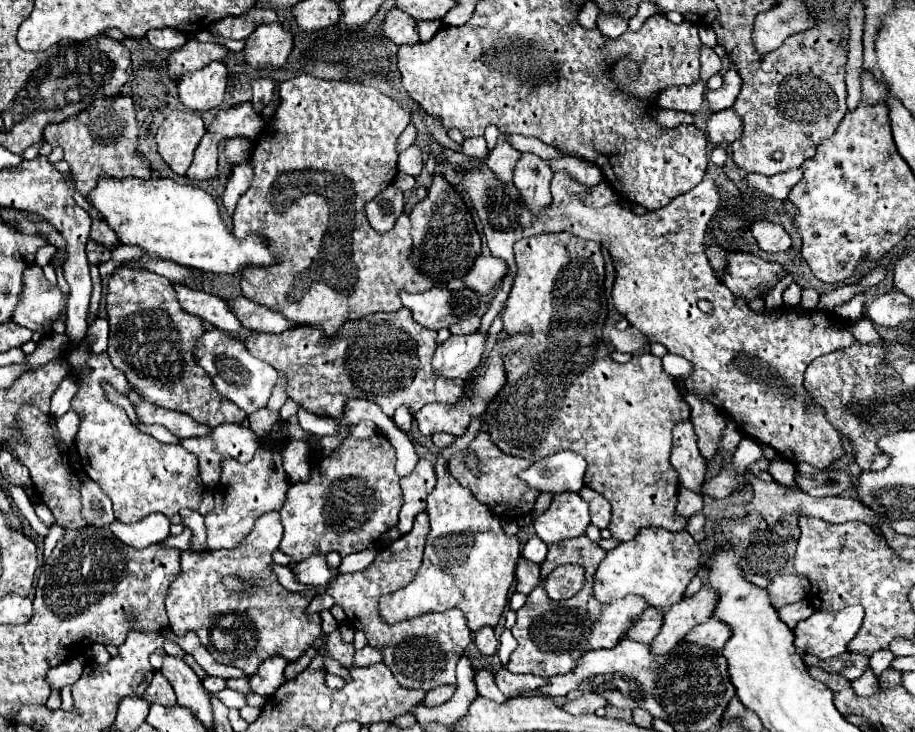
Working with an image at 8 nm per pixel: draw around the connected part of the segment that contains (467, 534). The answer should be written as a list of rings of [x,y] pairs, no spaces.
[[[442,454],[436,458],[436,478],[438,482],[428,496],[426,508],[430,516],[430,534],[422,566],[408,586],[380,598],[380,614],[386,622],[394,624],[426,612],[460,608],[466,614],[472,632],[482,626],[496,626],[514,584],[514,566],[520,558],[520,538],[508,536],[500,518],[480,504],[468,488],[460,486],[460,482],[450,474],[448,462]]]

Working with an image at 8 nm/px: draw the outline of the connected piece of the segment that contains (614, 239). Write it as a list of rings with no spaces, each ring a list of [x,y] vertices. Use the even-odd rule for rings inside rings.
[[[482,156],[482,158],[484,158],[484,160],[480,162],[478,168],[470,168],[470,170],[460,172],[460,176],[458,176],[458,186],[462,186],[462,190],[468,194],[468,198],[472,200],[474,210],[478,212],[478,216],[480,216],[480,220],[482,220],[484,234],[486,234],[488,248],[490,248],[492,256],[498,256],[498,258],[504,258],[504,260],[508,260],[508,262],[514,262],[514,252],[512,252],[514,242],[518,242],[520,238],[526,238],[526,236],[548,234],[548,232],[562,232],[562,230],[568,230],[568,232],[572,232],[574,236],[580,236],[580,238],[586,238],[586,240],[602,242],[602,246],[612,254],[612,260],[614,260],[614,266],[616,266],[616,282],[614,282],[614,290],[612,290],[614,308],[630,322],[630,326],[638,328],[638,330],[648,338],[648,342],[660,342],[660,344],[664,344],[664,346],[668,348],[668,352],[678,354],[678,356],[682,356],[682,358],[686,358],[686,360],[692,362],[692,372],[684,378],[684,384],[686,384],[686,390],[688,390],[688,392],[700,394],[702,398],[706,398],[708,402],[712,402],[716,408],[720,408],[720,412],[724,412],[732,422],[736,422],[738,430],[744,432],[744,436],[748,436],[748,438],[752,438],[752,440],[756,440],[756,442],[762,442],[762,444],[772,446],[772,448],[780,454],[780,458],[784,458],[784,460],[788,460],[788,462],[792,462],[792,464],[808,462],[812,468],[826,470],[832,462],[836,462],[838,458],[842,458],[842,456],[846,454],[840,432],[836,432],[836,428],[832,428],[832,424],[828,424],[828,420],[824,418],[824,408],[820,408],[820,406],[816,404],[816,400],[812,400],[810,392],[804,388],[802,382],[804,382],[804,370],[806,370],[806,366],[808,366],[814,358],[818,358],[818,356],[822,356],[822,354],[828,354],[828,352],[834,352],[834,350],[840,350],[840,348],[848,348],[848,346],[852,346],[852,344],[856,342],[856,338],[854,338],[852,332],[848,330],[848,324],[844,324],[836,314],[830,314],[830,312],[820,312],[820,310],[796,310],[796,312],[794,312],[792,308],[786,310],[784,306],[782,306],[782,308],[776,308],[776,310],[766,310],[764,314],[762,314],[762,312],[754,312],[744,300],[736,298],[730,288],[726,288],[724,284],[720,284],[720,282],[716,280],[716,276],[714,276],[710,264],[708,264],[708,258],[704,256],[704,246],[702,246],[702,238],[704,238],[706,226],[708,226],[710,218],[712,218],[712,214],[718,210],[718,186],[714,184],[712,178],[706,176],[696,188],[692,188],[690,192],[686,192],[686,194],[674,198],[668,206],[664,206],[664,208],[660,208],[660,210],[646,212],[646,216],[636,216],[632,210],[622,208],[622,206],[616,204],[616,202],[606,204],[604,208],[592,208],[592,206],[584,204],[584,200],[580,200],[580,196],[584,196],[584,192],[588,192],[590,186],[580,184],[580,182],[574,180],[568,172],[560,170],[560,172],[554,172],[554,180],[551,180],[550,183],[552,204],[550,204],[548,208],[544,208],[544,212],[532,212],[532,210],[524,204],[524,200],[520,200],[520,198],[516,198],[516,200],[512,200],[512,202],[502,202],[502,200],[504,200],[504,194],[500,194],[500,196],[498,196],[498,202],[492,202],[492,188],[498,184],[498,180],[496,180],[496,176],[492,176],[492,170],[490,170],[488,164],[486,164],[486,156]],[[698,298],[708,298],[708,300],[712,302],[712,306],[714,306],[714,308],[712,308],[712,314],[704,314],[704,312],[696,306],[696,304],[698,304]]]

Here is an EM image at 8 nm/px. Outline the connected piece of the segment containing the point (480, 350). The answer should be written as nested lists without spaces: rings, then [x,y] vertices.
[[[472,332],[464,336],[450,336],[438,346],[432,358],[432,368],[438,376],[466,380],[480,364],[486,348],[488,332]]]

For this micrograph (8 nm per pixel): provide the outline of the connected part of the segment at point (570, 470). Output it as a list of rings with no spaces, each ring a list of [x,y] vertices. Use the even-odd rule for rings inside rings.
[[[558,452],[538,460],[520,478],[542,492],[578,492],[584,486],[586,468],[588,464],[580,454]]]

